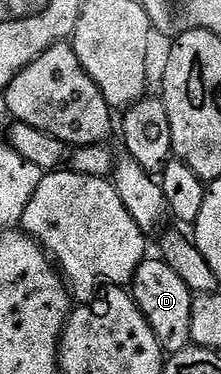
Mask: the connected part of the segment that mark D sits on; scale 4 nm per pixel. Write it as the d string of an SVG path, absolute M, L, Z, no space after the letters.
M162 258L144 260L143 265L135 271L129 291L135 299L136 306L141 310L141 314L145 314L157 342L163 347L163 351L168 357L192 347L193 294L189 290L189 286L185 286L185 282L181 282L181 277Z

